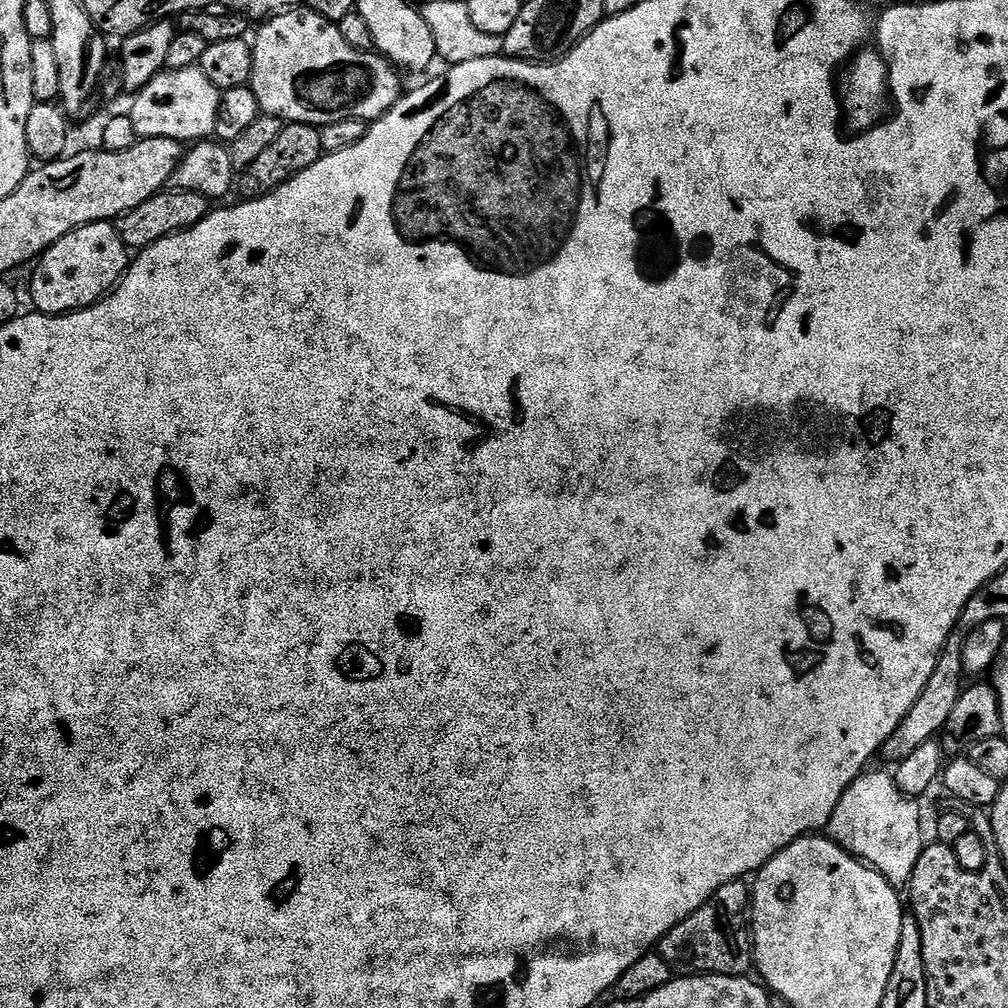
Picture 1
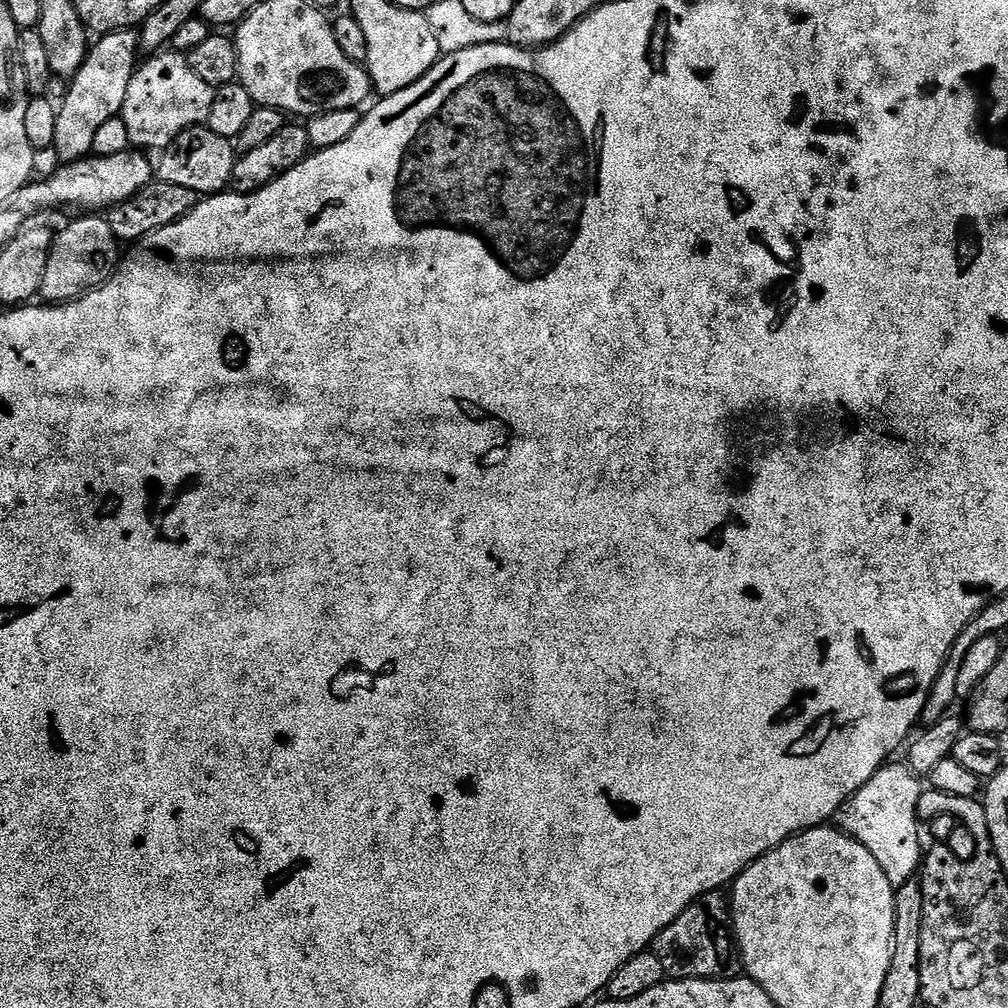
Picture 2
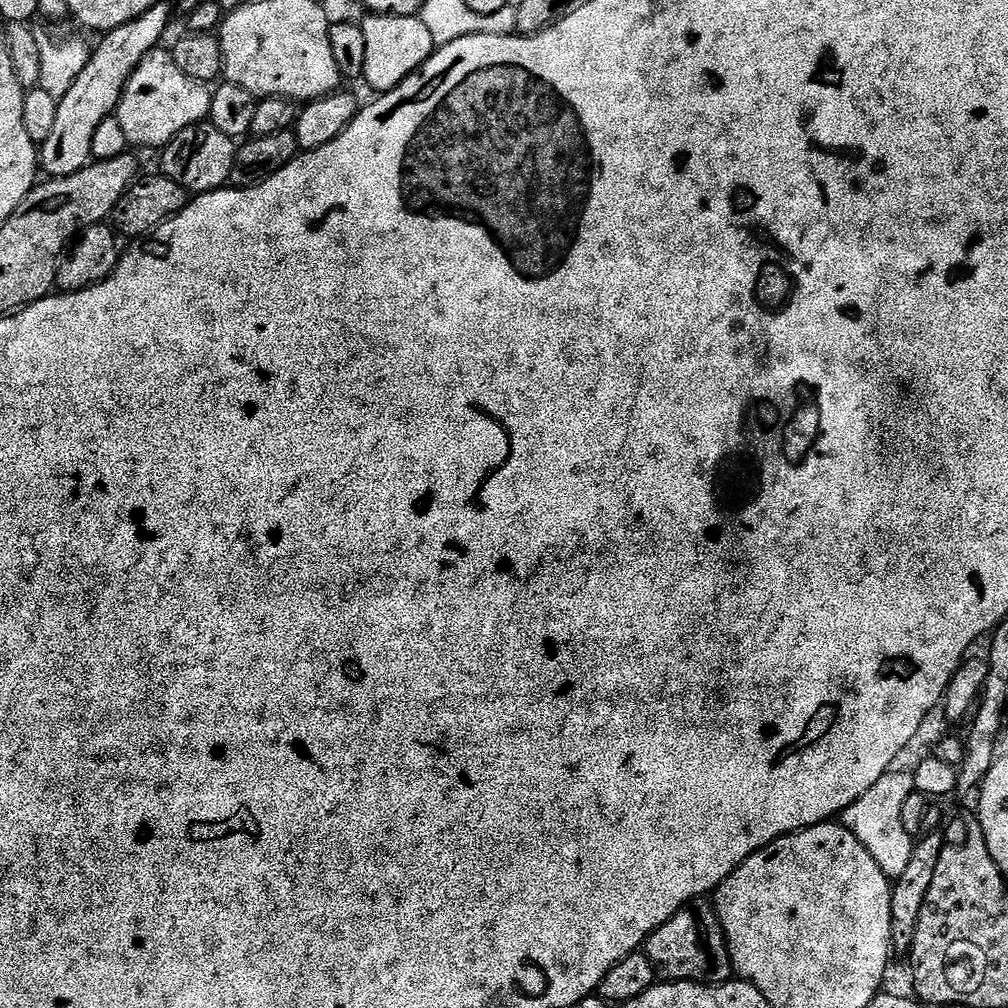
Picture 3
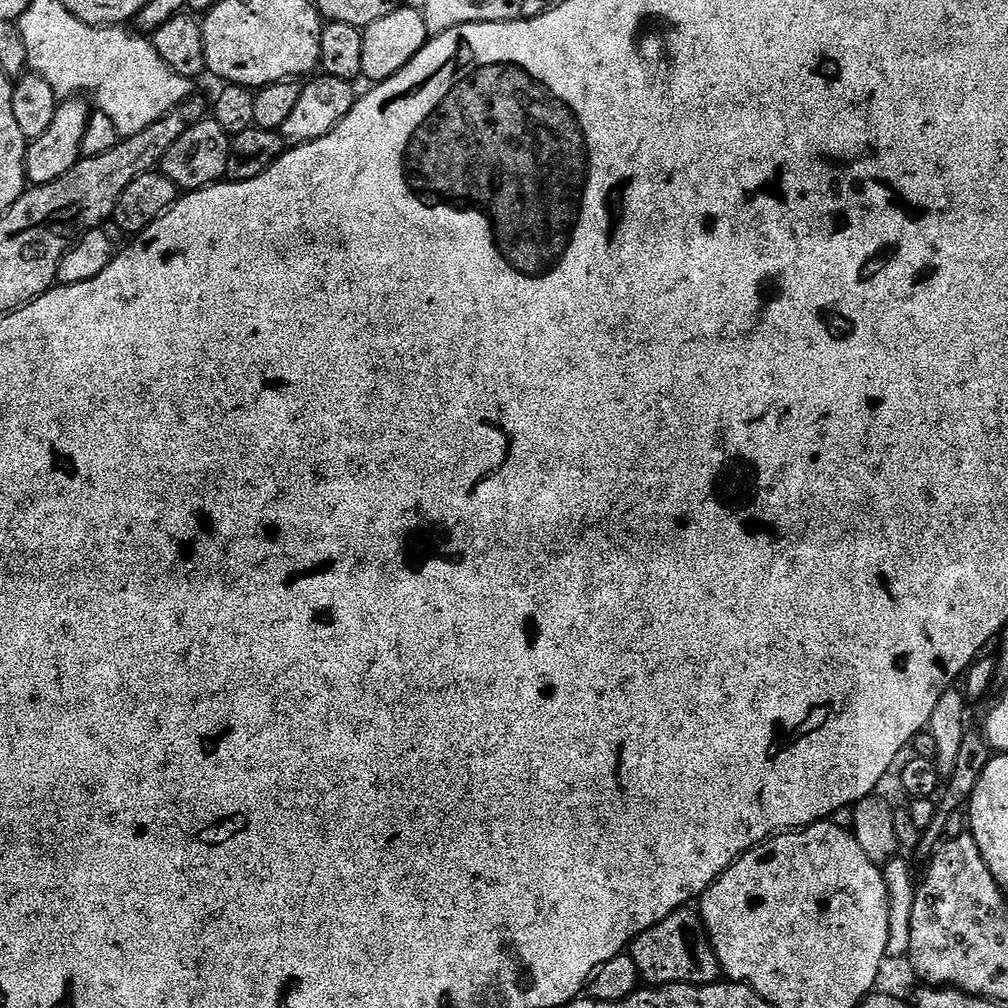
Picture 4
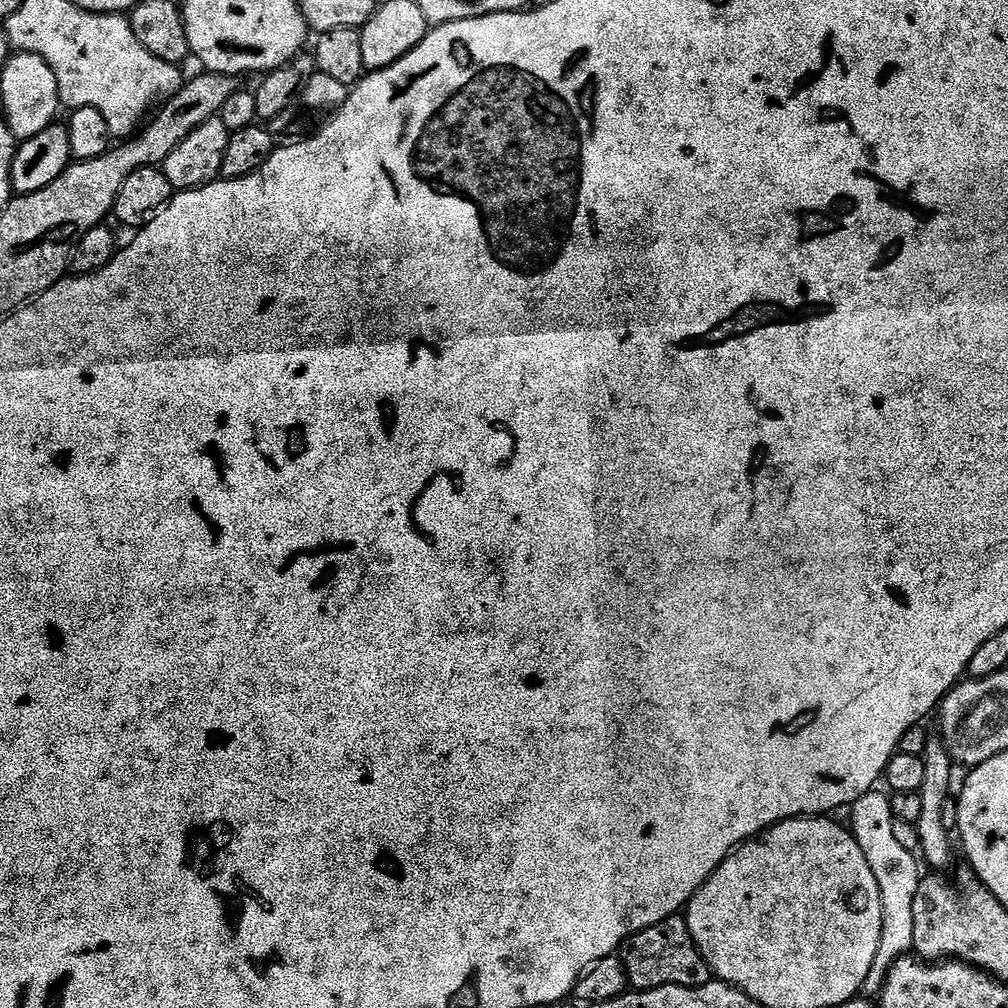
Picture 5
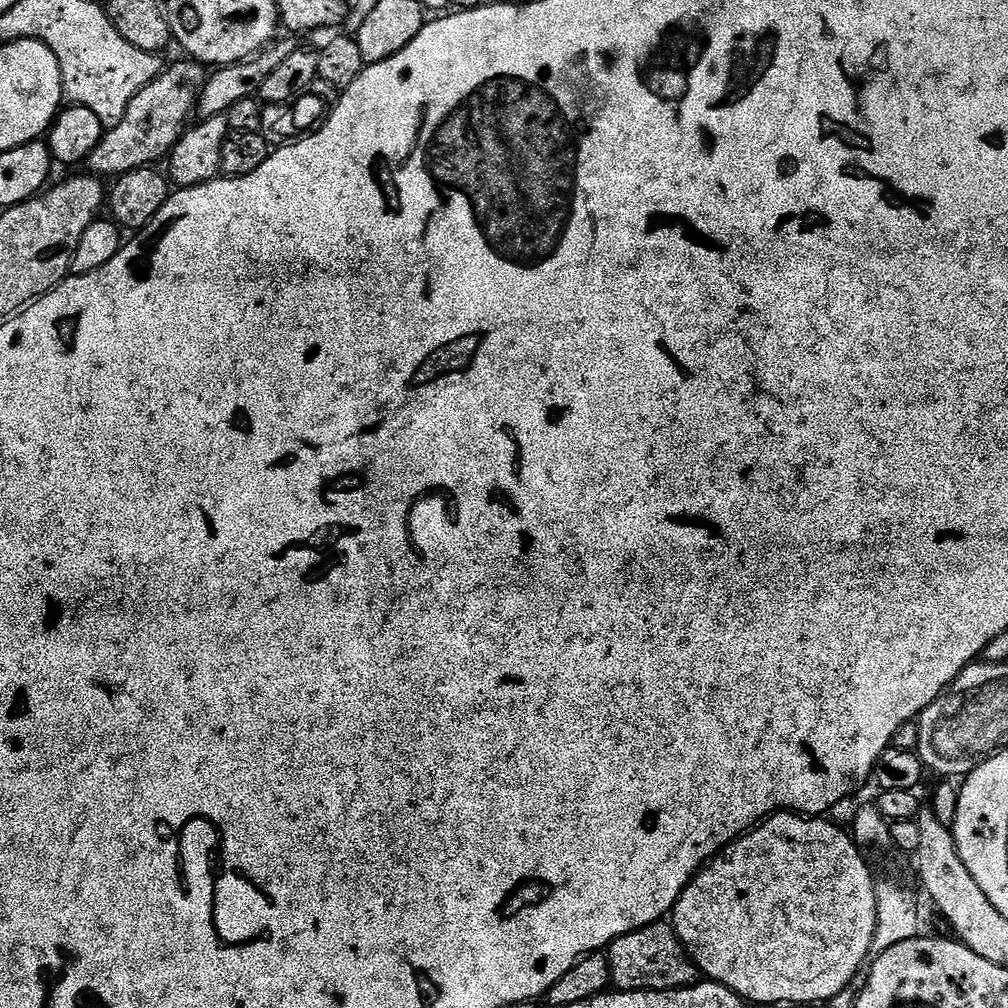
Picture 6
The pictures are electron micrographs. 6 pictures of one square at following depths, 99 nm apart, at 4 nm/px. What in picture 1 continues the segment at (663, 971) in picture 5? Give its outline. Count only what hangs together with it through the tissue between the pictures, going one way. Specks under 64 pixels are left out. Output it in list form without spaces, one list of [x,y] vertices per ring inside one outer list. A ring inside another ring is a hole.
[[[735,880],[722,886],[690,918],[678,922],[670,934],[661,938],[658,951],[673,973],[680,976],[748,976],[754,964],[749,885]]]

